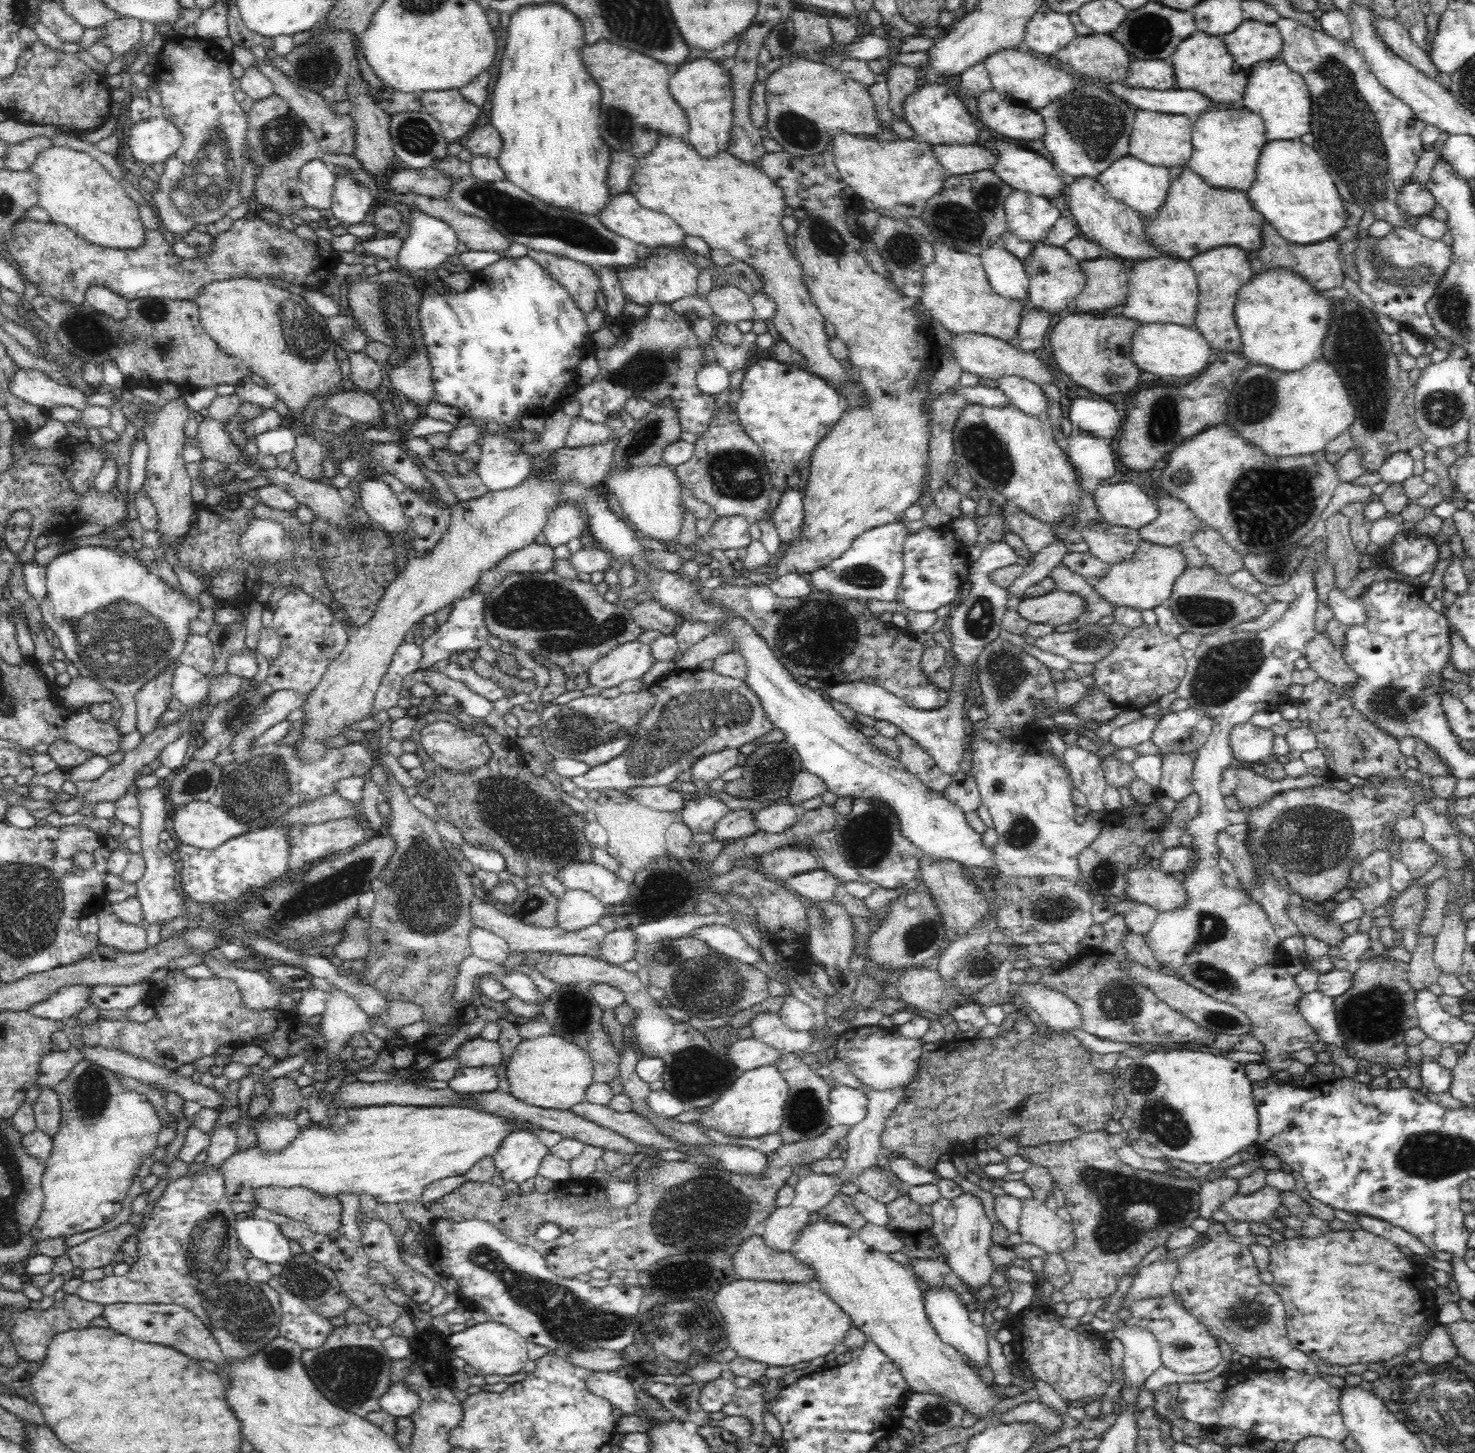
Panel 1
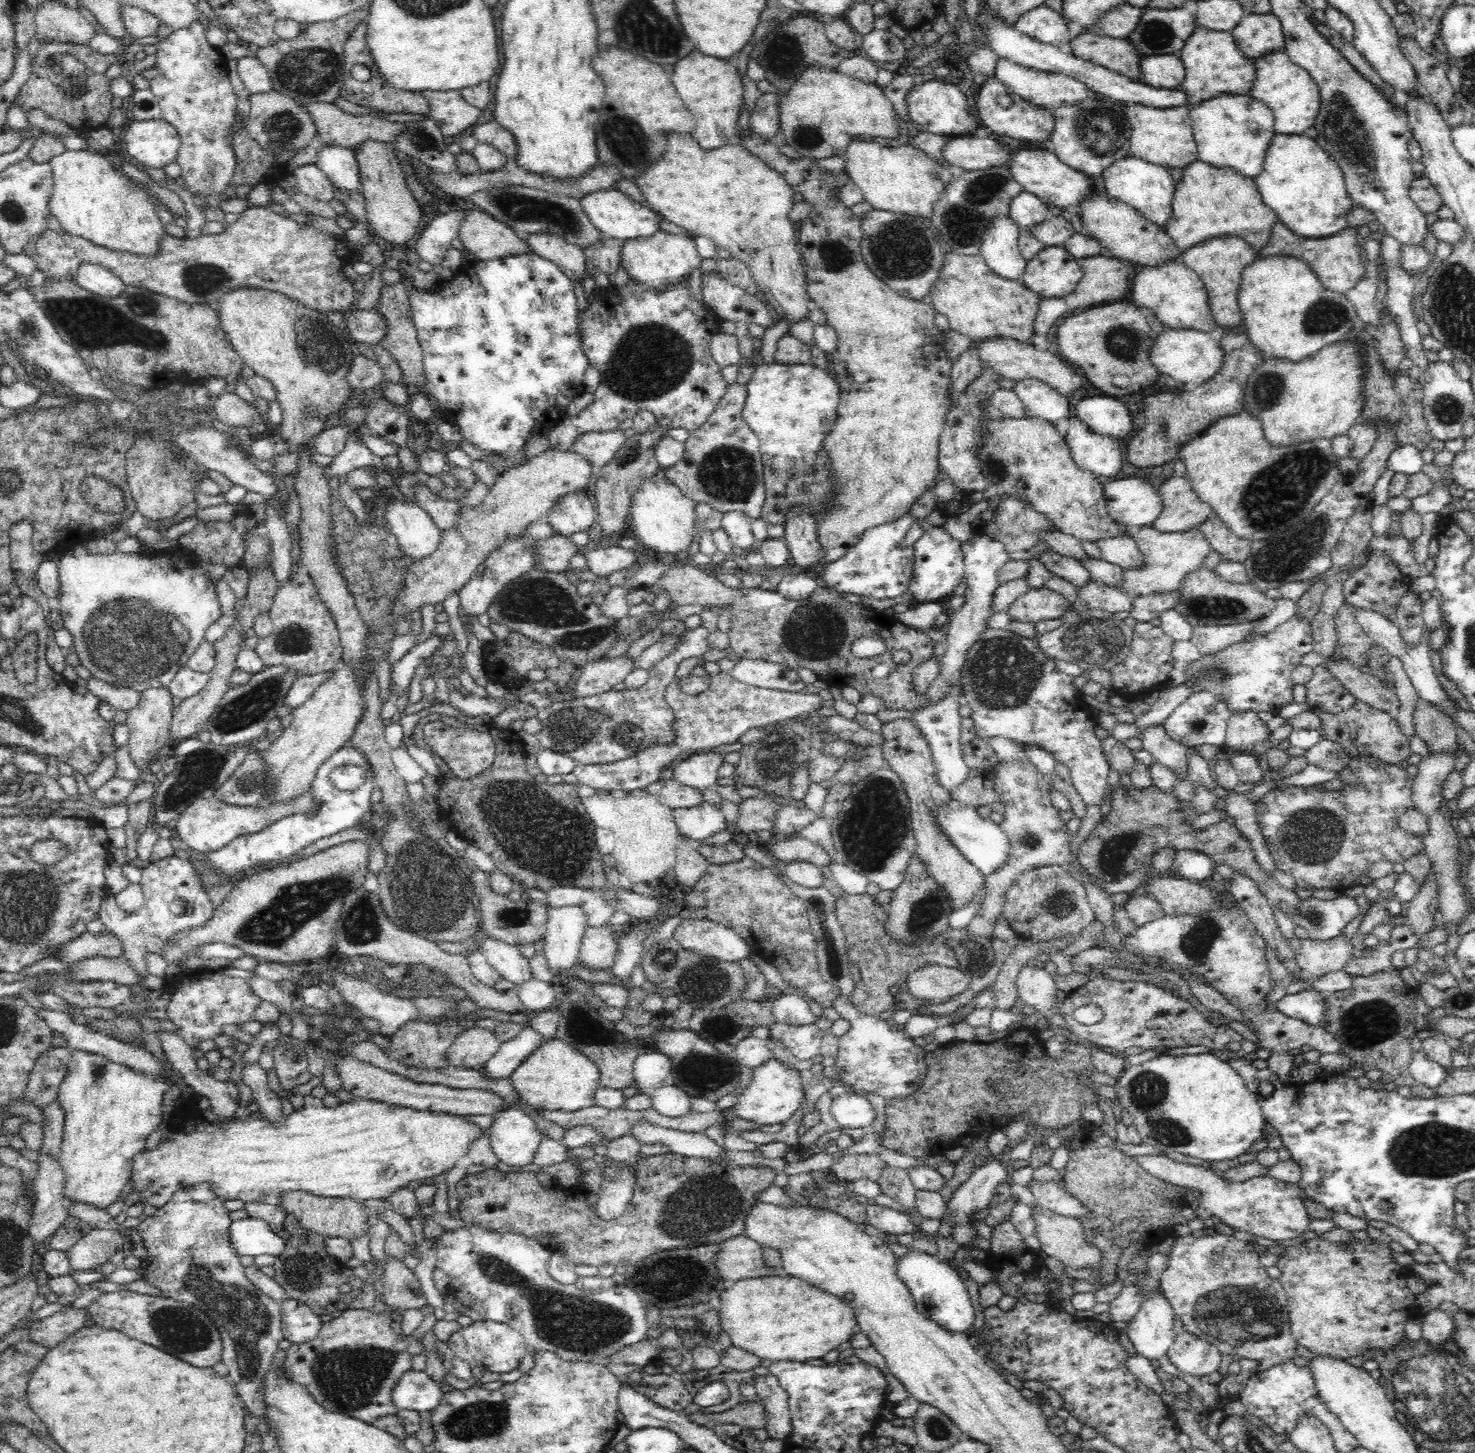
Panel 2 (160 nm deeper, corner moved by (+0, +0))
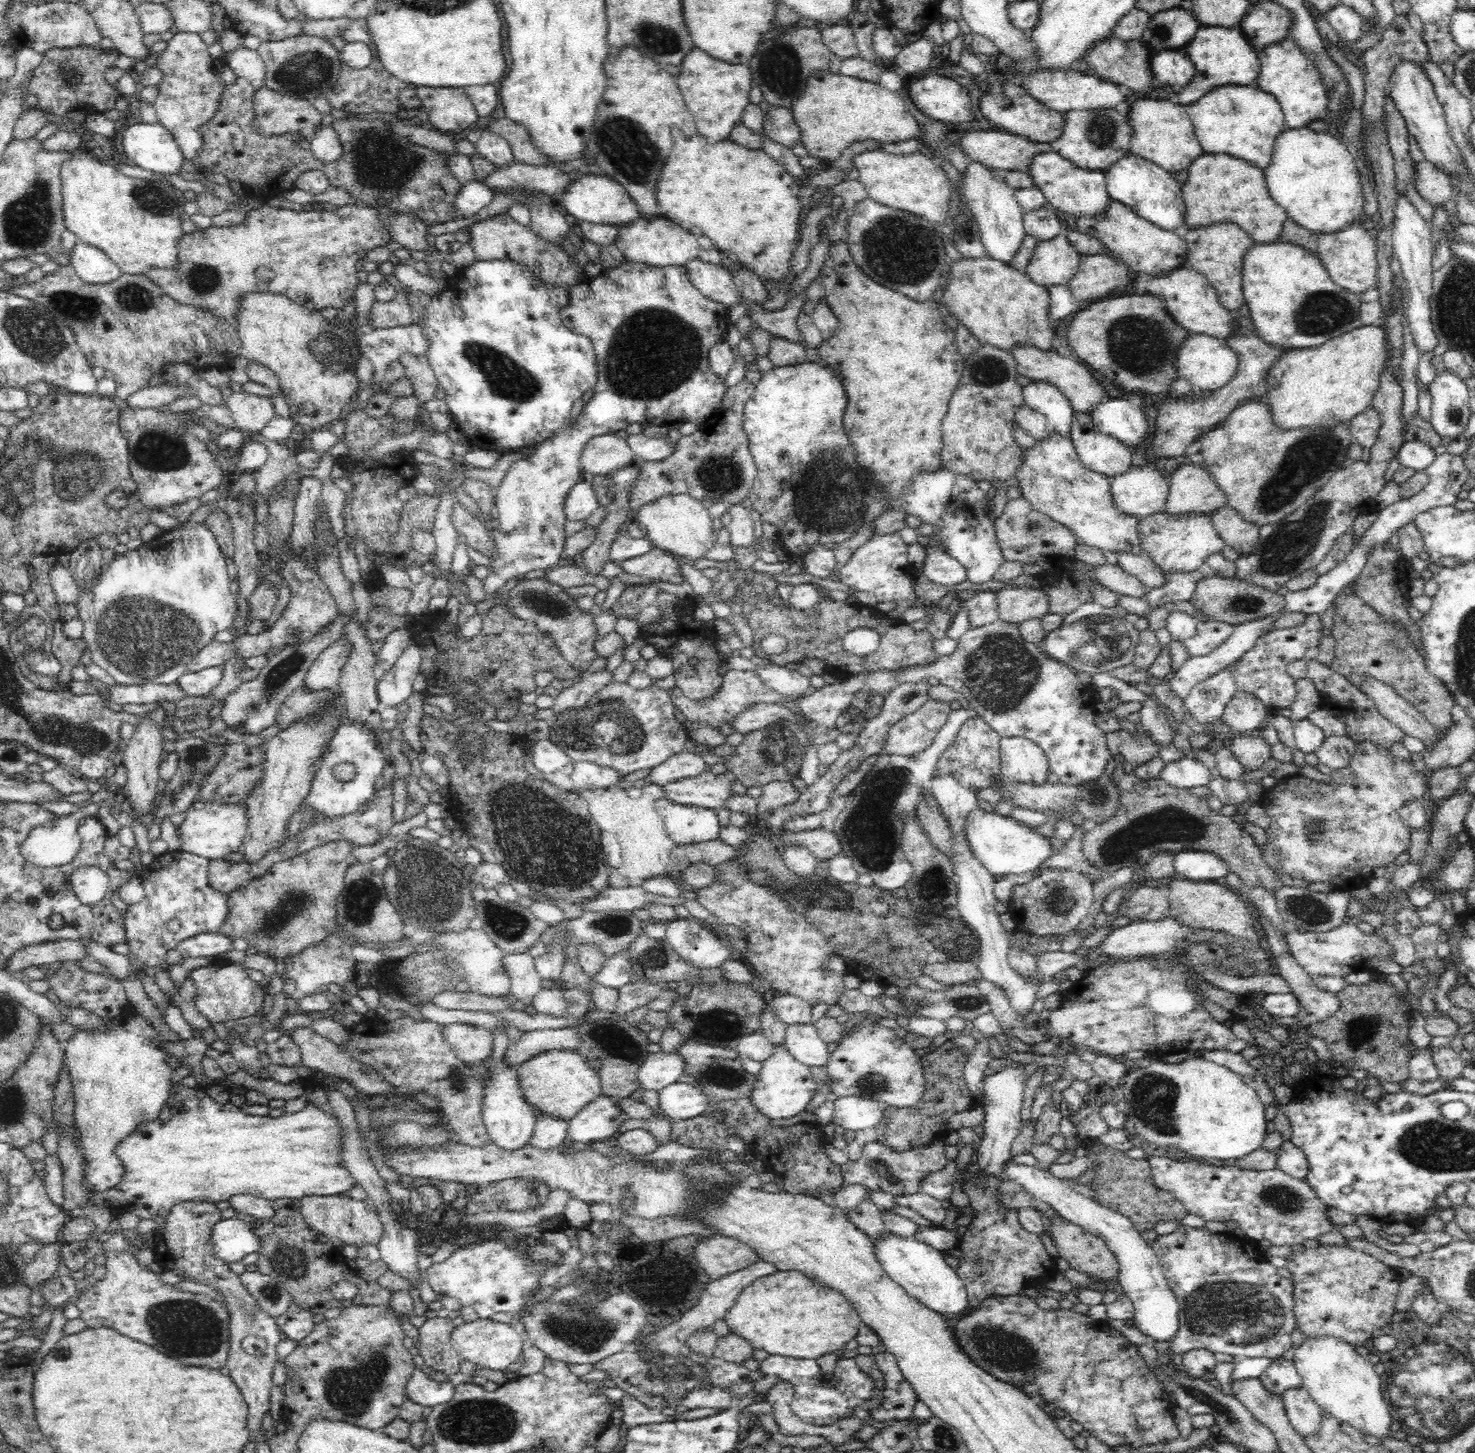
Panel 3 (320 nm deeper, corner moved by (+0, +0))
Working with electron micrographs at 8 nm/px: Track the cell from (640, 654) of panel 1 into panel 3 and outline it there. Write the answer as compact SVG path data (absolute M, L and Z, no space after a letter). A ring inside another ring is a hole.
M604 669L599 672L581 673L573 686L562 690L560 695L554 698L554 706L551 708L554 715L564 713L564 710L580 709L586 706L592 696L604 686L608 686L610 682L614 682L613 674Z

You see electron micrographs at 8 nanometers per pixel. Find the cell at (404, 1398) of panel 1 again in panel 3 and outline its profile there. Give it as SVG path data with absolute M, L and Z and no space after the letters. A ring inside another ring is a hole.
M416 1369L406 1382L406 1399L424 1406L436 1406L452 1400L455 1384L451 1381L436 1382L428 1377L422 1369Z

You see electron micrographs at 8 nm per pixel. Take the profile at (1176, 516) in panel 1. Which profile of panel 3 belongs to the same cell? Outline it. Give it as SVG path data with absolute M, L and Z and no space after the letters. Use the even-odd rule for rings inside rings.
M1186 460L1168 478L1169 494L1164 513L1186 516L1188 513L1213 513L1225 505L1224 493L1200 463Z

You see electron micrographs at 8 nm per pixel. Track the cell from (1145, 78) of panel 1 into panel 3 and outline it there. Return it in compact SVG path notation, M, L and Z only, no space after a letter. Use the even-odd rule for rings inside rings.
M1162 50L1153 53L1150 58L1150 69L1154 80L1160 85L1186 86L1196 74L1196 67L1192 66L1192 59L1184 51Z

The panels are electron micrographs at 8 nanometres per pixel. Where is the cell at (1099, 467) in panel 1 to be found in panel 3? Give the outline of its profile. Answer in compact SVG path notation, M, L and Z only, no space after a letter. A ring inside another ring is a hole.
M1074 412L1070 434L1085 469L1112 478L1132 467L1134 449L1098 431L1088 413Z

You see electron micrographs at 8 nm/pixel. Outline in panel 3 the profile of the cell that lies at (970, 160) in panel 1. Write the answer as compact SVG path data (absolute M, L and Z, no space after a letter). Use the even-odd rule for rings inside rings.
M998 130L968 131L960 135L963 152L991 169L1027 171L1038 154L1038 143Z

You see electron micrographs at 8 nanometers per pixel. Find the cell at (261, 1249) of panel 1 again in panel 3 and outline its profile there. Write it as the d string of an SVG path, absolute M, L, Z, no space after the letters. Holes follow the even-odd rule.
M238 1218L218 1222L211 1242L214 1246L211 1252L224 1262L241 1261L247 1254L256 1252L261 1245L261 1239L256 1236L252 1226Z

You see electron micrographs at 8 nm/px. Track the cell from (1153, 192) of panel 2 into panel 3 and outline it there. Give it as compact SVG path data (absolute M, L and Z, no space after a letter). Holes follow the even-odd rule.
M1129 154L1105 169L1104 174L1112 201L1130 206L1136 215L1162 230L1176 231L1184 223L1185 201L1181 192L1183 185L1174 178L1174 173L1145 158Z

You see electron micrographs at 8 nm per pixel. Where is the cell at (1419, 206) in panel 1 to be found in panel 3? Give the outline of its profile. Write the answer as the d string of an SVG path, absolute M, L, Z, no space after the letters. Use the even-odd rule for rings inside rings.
M1424 160L1415 163L1415 187L1418 194L1435 208L1444 206L1454 196L1448 173Z

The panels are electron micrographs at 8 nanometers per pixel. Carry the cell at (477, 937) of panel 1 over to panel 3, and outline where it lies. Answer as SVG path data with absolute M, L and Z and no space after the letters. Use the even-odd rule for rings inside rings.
M530 952L522 954L505 954L505 970L510 975L510 992L526 1006L532 1005L532 998L542 990L541 976L536 973L534 957Z

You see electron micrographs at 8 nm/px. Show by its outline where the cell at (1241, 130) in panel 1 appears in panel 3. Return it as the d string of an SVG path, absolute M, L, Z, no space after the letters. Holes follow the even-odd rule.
M1255 84L1224 85L1186 106L1195 135L1205 153L1226 153L1265 169L1272 162L1274 142L1284 132L1284 111L1276 97Z

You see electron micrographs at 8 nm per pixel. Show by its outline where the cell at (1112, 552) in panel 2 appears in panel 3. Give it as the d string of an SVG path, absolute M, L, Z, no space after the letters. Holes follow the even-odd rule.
M1118 552L1118 566L1128 574L1135 576L1145 587L1160 588L1167 582L1164 572L1160 572L1156 563L1148 558L1147 554L1132 554Z

